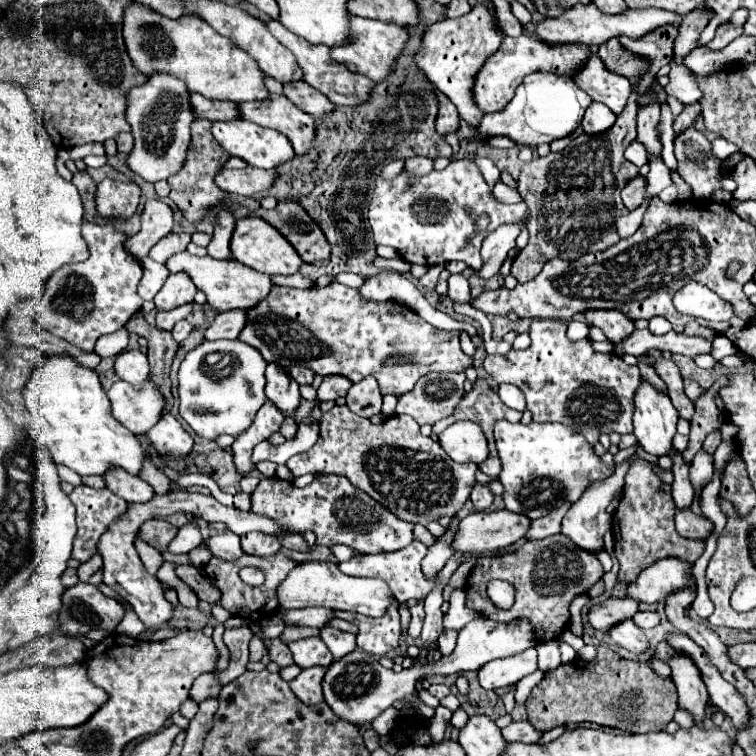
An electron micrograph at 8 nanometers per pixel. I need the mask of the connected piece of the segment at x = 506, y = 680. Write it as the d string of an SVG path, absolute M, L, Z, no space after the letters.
M528 649L520 655L490 661L478 669L478 679L484 689L498 689L518 683L522 677L538 669L536 649Z

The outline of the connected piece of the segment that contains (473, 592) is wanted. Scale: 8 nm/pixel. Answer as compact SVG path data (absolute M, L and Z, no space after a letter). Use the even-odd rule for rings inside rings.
M560 533L548 539L528 541L518 551L502 557L480 557L468 579L468 597L472 597L472 605L476 605L476 609L480 609L486 617L494 621L508 623L526 617L538 631L538 639L542 641L556 639L570 619L568 605L572 597L584 595L590 589L590 585L594 585L604 575L602 563L598 561L596 553L580 549L578 545L574 545L574 541L568 539L570 537ZM492 579L510 581L514 585L516 603L512 605L512 609L502 611L490 601L486 593L486 585Z

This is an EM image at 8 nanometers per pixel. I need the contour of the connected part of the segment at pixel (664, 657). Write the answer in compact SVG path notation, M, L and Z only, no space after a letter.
M663 642L657 646L654 655L655 659L661 660L668 664L673 657L676 657L676 651L668 646L667 643Z

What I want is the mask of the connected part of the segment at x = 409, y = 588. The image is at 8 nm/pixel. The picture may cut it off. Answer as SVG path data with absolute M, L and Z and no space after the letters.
M414 539L406 549L400 549L400 551L364 555L360 559L352 559L352 561L346 561L346 563L340 563L340 571L348 573L348 575L356 575L356 577L374 577L374 579L386 581L390 591L392 591L392 595L400 603L406 603L408 599L426 599L426 595L438 585L438 577L430 579L430 577L426 577L422 573L422 559L426 557L426 553L428 553L428 547Z

